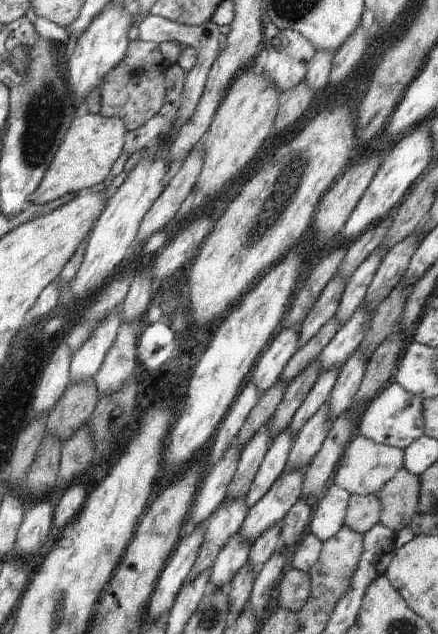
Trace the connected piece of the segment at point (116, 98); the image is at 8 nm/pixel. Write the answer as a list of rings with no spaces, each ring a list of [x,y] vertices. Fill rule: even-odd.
[[[142,40],[129,41],[126,57],[110,69],[100,85],[100,109],[102,117],[117,117],[124,123],[126,131],[133,131],[150,121],[162,106],[166,97],[164,73],[170,62],[164,59],[160,45]]]

